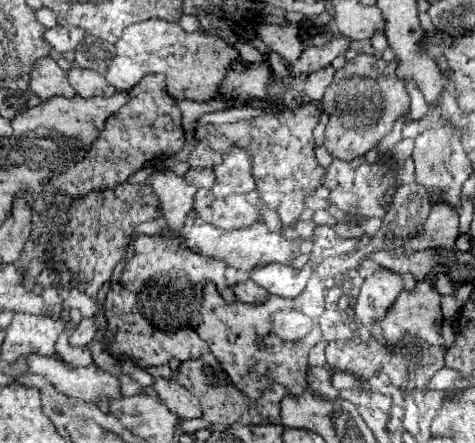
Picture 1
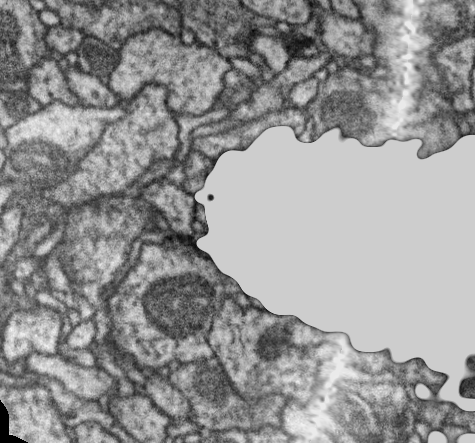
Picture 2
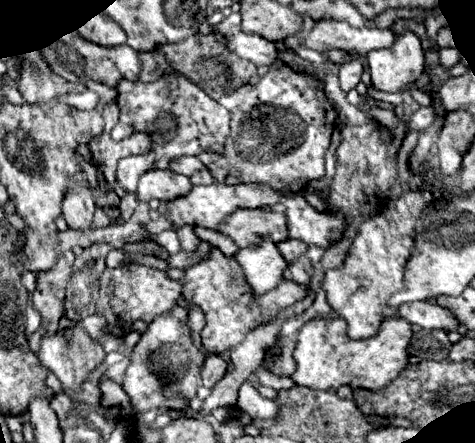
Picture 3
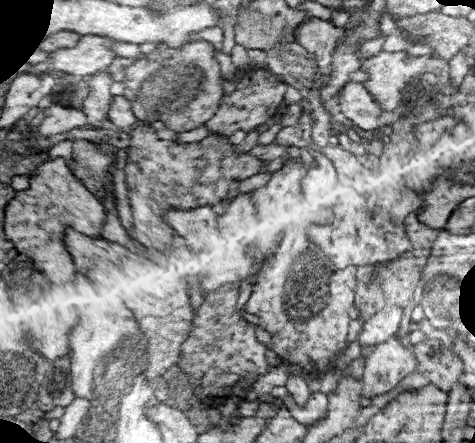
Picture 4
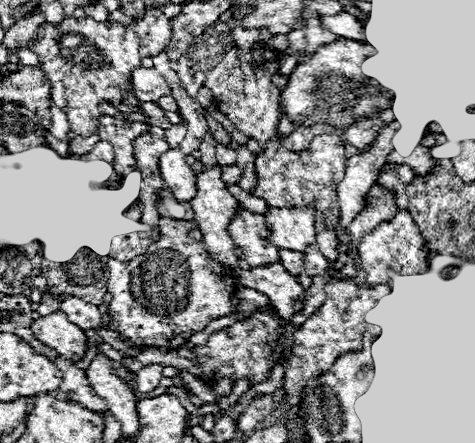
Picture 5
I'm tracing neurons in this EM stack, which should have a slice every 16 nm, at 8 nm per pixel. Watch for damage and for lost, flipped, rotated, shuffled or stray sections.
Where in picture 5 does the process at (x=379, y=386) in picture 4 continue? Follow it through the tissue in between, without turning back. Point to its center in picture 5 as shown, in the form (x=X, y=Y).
(x=67, y=339)

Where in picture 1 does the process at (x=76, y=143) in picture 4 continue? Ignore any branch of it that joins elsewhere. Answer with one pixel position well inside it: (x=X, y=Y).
(x=242, y=86)

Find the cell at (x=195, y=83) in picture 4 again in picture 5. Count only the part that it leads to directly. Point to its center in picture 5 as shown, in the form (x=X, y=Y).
(x=344, y=83)

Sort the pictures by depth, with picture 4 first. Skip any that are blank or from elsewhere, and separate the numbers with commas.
4, 1, 2, 3, 5

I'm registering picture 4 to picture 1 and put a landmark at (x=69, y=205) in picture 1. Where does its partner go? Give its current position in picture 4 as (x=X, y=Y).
(x=178, y=368)

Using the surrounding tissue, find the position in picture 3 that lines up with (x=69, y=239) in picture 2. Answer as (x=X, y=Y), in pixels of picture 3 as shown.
(x=390, y=157)

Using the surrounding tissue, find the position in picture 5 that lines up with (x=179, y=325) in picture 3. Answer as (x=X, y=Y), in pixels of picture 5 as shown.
(x=298, y=119)

